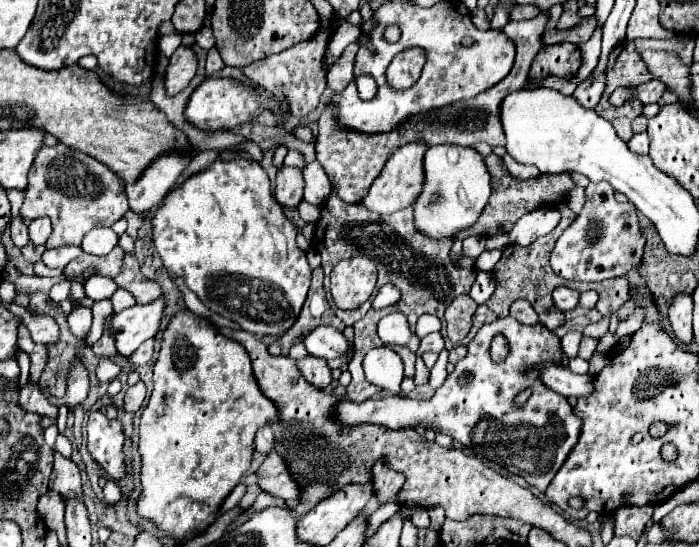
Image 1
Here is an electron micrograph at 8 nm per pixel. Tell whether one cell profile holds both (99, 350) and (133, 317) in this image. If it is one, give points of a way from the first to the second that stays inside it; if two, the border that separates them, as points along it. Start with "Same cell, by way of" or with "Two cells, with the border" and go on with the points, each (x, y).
Two cells, with the border (114, 315), (114, 319), (112, 319), (111, 328), (113, 336), (116, 340), (116, 349), (119, 351), (120, 355)

